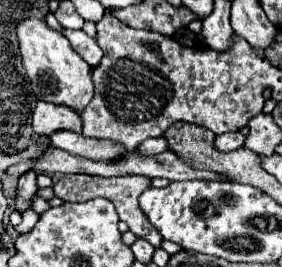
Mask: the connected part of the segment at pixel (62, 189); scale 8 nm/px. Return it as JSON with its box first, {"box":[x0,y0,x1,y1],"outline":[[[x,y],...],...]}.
{"box":[54,175,163,248],"outline":[[[64,175],[56,181],[54,185],[54,195],[60,197],[62,201],[88,201],[94,197],[106,197],[114,203],[120,221],[126,221],[130,231],[136,237],[148,239],[155,248],[160,248],[163,241],[158,230],[144,217],[144,213],[140,213],[138,195],[150,187],[150,179],[148,177],[140,177],[140,175],[126,175],[126,177],[92,177],[92,175]]]}

